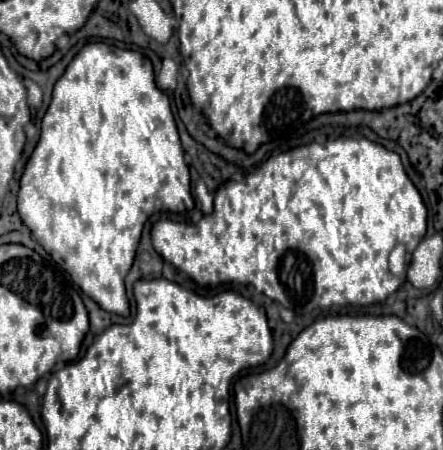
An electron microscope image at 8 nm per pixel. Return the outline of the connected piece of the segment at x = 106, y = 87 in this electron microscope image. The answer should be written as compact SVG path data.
M89 42L85 44L69 62L69 66L65 68L65 72L57 78L55 86L53 86L53 94L51 94L51 102L49 108L41 120L41 136L39 142L33 150L33 154L29 156L25 170L21 174L19 180L19 192L17 192L17 212L23 220L23 224L33 232L35 240L47 250L47 254L71 276L71 280L89 296L93 298L103 310L113 312L113 314L121 314L121 316L129 316L129 300L125 294L125 274L129 272L133 258L135 258L135 250L141 238L141 230L145 220L159 212L159 210L169 210L169 212L185 212L193 208L193 196L191 196L191 178L189 178L189 168L185 164L183 158L183 148L179 142L179 134L177 134L177 126L175 126L175 118L171 112L171 104L169 98L163 90L159 90L155 86L155 76L153 76L153 64L151 60L137 52L137 50L125 50L125 48L117 48L105 42Z

